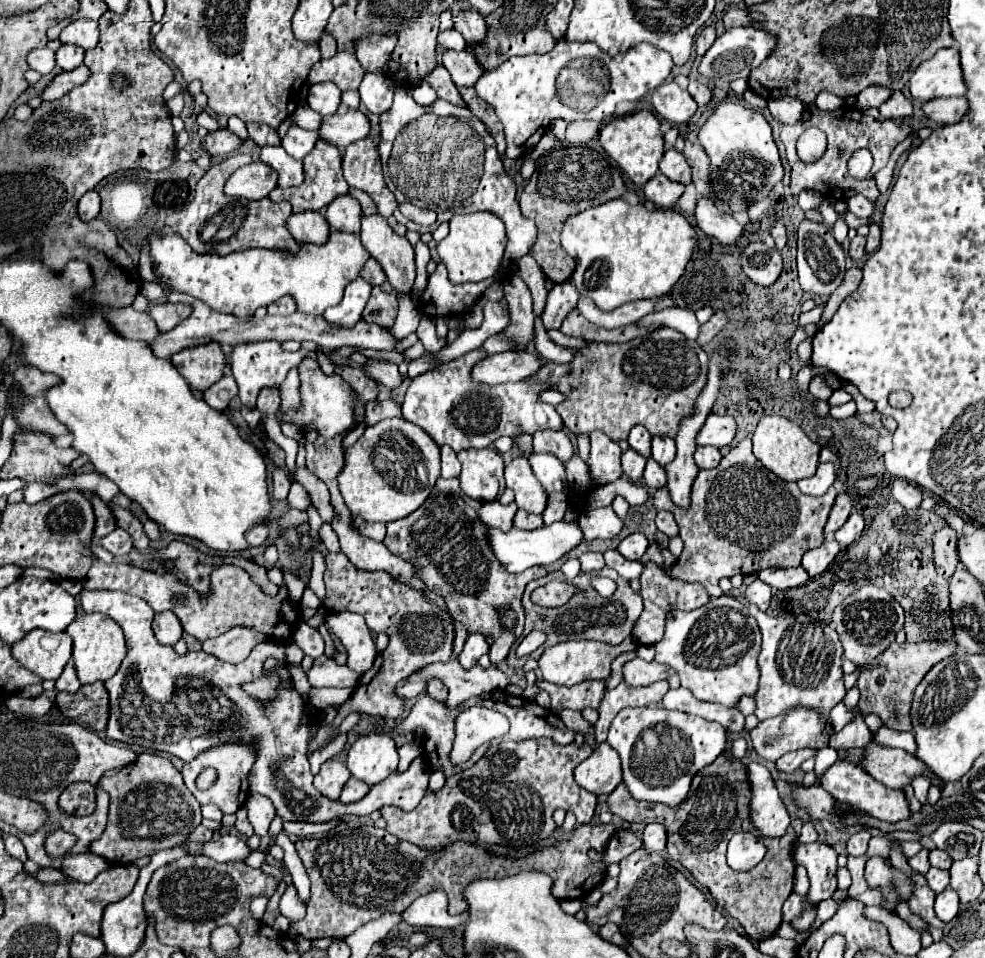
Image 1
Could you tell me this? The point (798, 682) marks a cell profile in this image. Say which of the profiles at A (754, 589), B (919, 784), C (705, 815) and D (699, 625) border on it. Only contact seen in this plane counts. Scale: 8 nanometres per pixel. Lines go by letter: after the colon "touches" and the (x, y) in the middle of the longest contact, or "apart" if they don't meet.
A: touches (756, 606)
B: apart
C: apart
D: touches (760, 646)

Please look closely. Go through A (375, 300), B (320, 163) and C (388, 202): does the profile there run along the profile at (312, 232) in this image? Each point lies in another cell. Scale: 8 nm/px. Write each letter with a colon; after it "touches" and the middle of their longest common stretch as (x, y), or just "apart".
A: apart
B: touches (308, 210)
C: apart

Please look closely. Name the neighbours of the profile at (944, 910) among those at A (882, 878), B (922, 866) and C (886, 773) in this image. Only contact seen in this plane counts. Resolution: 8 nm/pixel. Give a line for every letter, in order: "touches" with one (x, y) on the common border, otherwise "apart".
A: apart
B: apart
C: apart

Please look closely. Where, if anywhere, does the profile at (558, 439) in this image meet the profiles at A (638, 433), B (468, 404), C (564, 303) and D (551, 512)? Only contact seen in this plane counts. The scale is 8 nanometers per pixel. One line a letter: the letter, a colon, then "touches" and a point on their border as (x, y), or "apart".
A: apart
B: touches (549, 429)
C: apart
D: touches (551, 453)

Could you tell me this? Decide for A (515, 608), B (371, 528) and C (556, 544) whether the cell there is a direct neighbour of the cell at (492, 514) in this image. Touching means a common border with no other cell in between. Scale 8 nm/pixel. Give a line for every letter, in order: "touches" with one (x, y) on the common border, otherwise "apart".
A: touches (477, 516)
B: apart
C: touches (499, 528)

